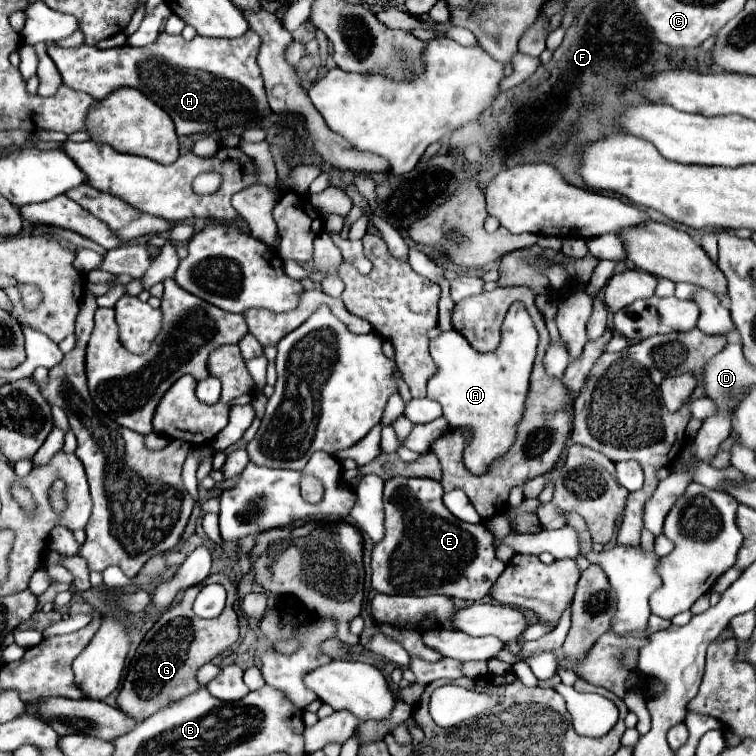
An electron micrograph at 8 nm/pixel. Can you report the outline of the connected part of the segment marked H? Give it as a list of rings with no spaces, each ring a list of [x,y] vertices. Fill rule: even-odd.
[[[248,29],[244,35],[236,37],[236,39],[216,39],[216,37],[200,37],[196,35],[192,41],[184,41],[182,35],[166,35],[166,33],[160,33],[160,37],[156,39],[156,43],[152,45],[146,45],[146,47],[130,47],[130,45],[124,45],[124,47],[114,47],[114,49],[98,49],[98,47],[90,47],[90,45],[80,45],[80,47],[58,47],[58,45],[50,45],[48,47],[48,55],[50,59],[54,61],[54,65],[58,67],[60,75],[62,75],[62,81],[64,85],[68,85],[70,89],[76,89],[76,91],[84,91],[96,99],[104,99],[108,97],[110,93],[114,93],[116,89],[122,89],[122,87],[132,87],[132,89],[138,89],[140,93],[144,93],[148,99],[152,99],[158,107],[162,107],[174,121],[176,125],[176,133],[178,137],[182,135],[194,135],[194,133],[214,133],[214,131],[222,131],[222,129],[230,129],[234,125],[248,125],[250,121],[252,123],[260,123],[262,119],[266,119],[266,109],[268,109],[268,115],[270,115],[270,107],[266,105],[266,93],[264,93],[264,81],[262,81],[262,73],[260,73],[260,67],[256,63],[256,57],[258,57],[258,47],[260,47],[260,35],[254,33],[252,29]]]

